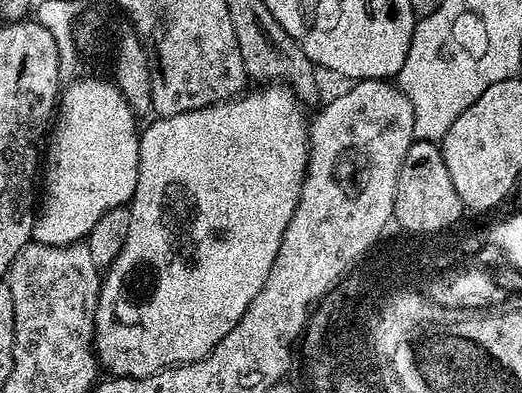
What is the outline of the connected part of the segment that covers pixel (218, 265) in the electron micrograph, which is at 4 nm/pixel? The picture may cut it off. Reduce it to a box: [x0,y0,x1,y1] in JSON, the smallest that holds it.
[93,83,309,377]

